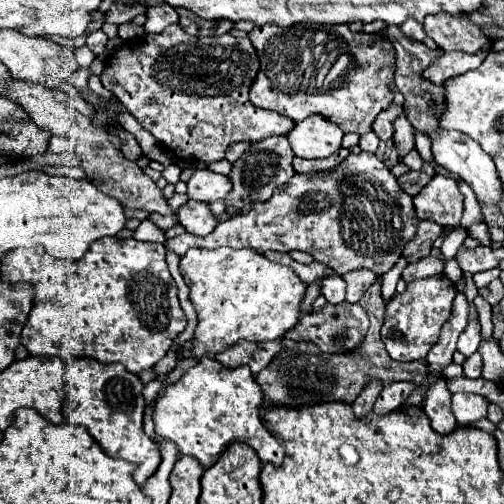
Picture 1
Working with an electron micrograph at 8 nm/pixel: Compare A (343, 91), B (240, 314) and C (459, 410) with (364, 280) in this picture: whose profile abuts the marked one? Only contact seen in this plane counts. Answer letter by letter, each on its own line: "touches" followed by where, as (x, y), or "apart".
A: apart
B: apart
C: apart

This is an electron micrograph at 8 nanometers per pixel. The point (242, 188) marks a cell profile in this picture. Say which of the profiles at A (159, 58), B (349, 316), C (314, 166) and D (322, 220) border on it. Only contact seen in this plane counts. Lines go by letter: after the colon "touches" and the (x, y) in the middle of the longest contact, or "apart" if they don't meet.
A: touches (268, 137)
B: apart
C: touches (292, 165)
D: touches (263, 201)

